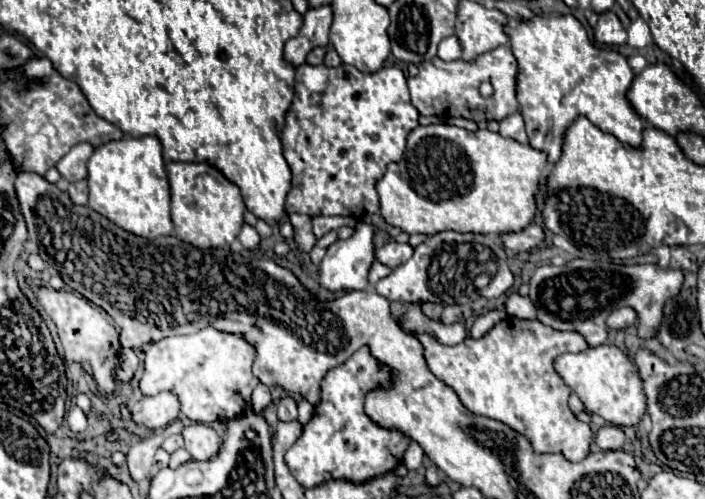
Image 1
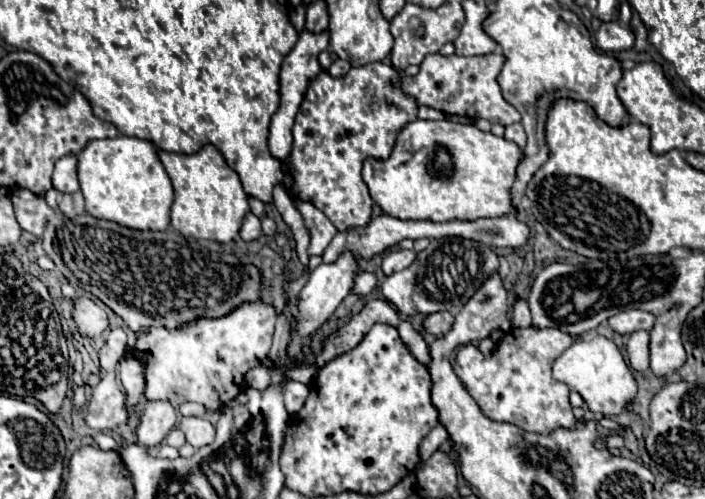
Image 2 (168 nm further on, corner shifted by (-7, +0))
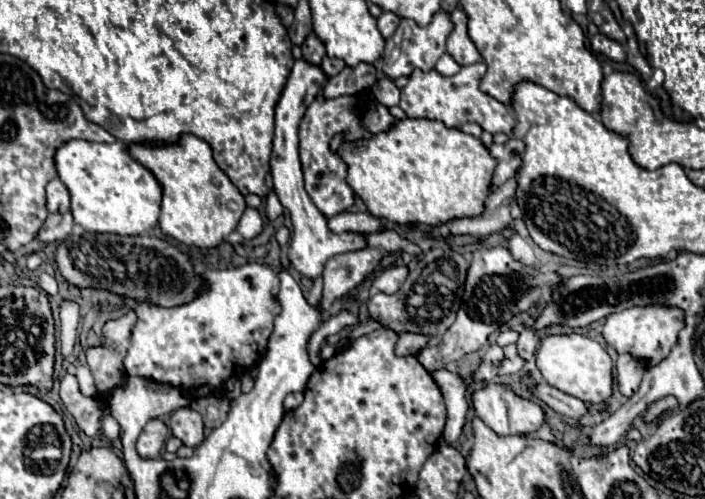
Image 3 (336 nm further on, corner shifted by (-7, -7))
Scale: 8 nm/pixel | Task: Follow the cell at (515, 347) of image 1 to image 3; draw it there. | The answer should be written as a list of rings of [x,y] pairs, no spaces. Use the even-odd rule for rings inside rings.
[[[487,383],[481,389],[473,391],[471,395],[473,399],[473,407],[475,413],[483,419],[483,423],[487,427],[491,427],[497,435],[529,435],[535,433],[545,421],[547,415],[543,411],[543,407],[531,399],[519,397],[511,391],[509,385],[501,385],[501,383]]]

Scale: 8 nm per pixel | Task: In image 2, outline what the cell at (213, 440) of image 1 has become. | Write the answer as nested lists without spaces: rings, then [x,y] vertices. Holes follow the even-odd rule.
[[[183,416],[179,428],[183,430],[187,442],[195,448],[201,448],[205,444],[211,444],[215,438],[215,428],[209,420],[199,416]]]

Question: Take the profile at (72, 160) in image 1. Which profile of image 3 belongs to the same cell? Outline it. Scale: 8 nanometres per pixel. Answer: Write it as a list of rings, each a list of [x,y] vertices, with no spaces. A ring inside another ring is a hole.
[[[59,177],[51,179],[47,185],[47,209],[51,213],[55,213],[55,211],[63,213],[69,207],[71,207],[71,195],[69,195],[65,183]]]

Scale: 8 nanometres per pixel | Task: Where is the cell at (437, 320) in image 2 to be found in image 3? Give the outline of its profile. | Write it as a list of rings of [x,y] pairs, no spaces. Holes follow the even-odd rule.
[[[401,333],[395,353],[399,355],[417,355],[417,351],[421,351],[423,347],[427,347],[427,343],[431,341],[429,335],[423,333]]]

